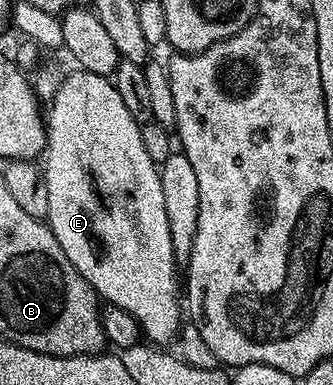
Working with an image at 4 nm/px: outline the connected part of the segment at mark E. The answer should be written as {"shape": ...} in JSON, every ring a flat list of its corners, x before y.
{"shape":[[74,70,71,76,69,74,63,75,62,84,56,90,50,107,52,108,50,112,48,110,48,115,44,120,46,125,44,171,48,186,48,214,45,219,49,223,52,234,56,238,56,242,60,242,60,250,64,250,64,254,68,254,68,262,72,262,72,266,76,266,76,270,93,286,94,291,107,305,120,310,128,310,128,314,132,314,132,318,136,318,141,335,151,345,166,346,173,336,175,339,179,335,180,325,184,320,182,317,183,305,180,303,180,268,174,262,172,234,168,234,168,214,164,211,164,194,160,187,158,165,152,162,152,158,148,158,148,150,144,150,142,124,136,118,132,118,128,106,124,106,120,94,107,77,97,76,85,70]]}

